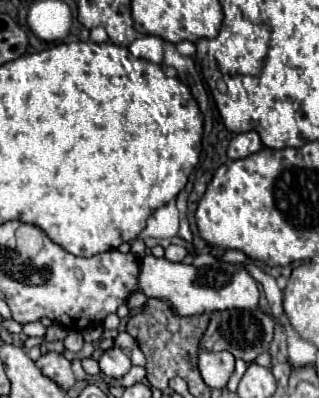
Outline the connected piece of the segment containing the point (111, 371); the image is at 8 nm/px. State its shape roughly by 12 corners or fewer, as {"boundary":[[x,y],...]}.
{"boundary":[[121,348],[105,350],[99,368],[109,378],[123,378],[131,360]]}

